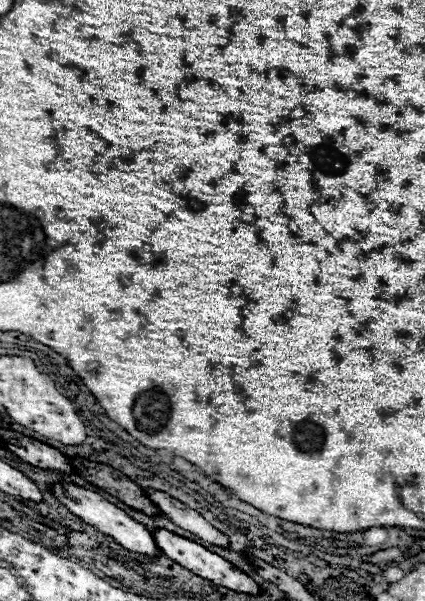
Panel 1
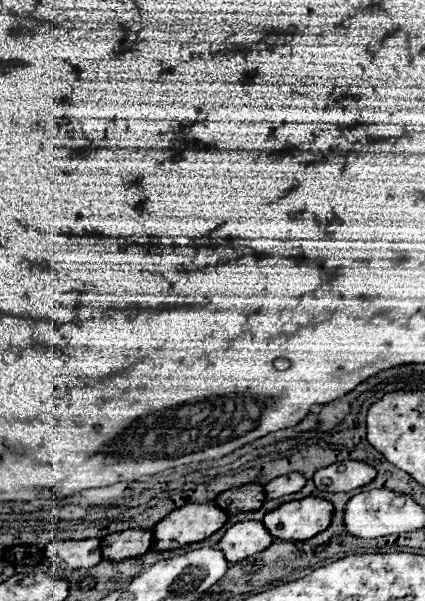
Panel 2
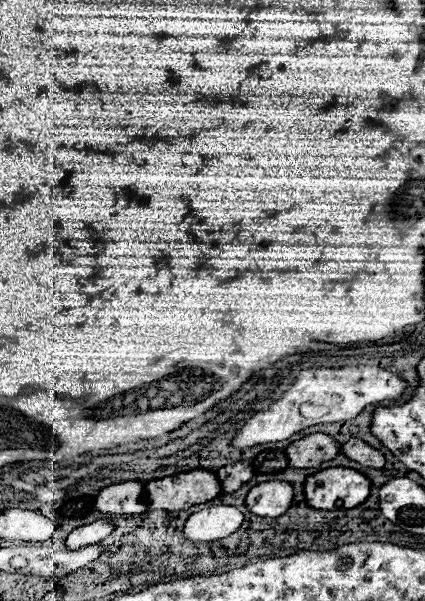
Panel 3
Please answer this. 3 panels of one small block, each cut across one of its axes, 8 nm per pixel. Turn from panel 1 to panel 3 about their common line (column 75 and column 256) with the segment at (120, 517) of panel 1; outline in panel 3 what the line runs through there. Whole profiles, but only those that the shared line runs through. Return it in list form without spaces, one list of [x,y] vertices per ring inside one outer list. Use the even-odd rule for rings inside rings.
[[[282,480],[260,482],[248,492],[246,506],[256,516],[278,518],[290,508],[292,498],[294,498],[294,486],[290,482]]]

